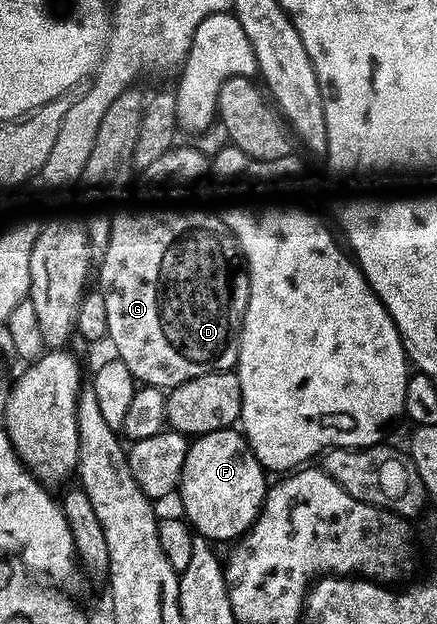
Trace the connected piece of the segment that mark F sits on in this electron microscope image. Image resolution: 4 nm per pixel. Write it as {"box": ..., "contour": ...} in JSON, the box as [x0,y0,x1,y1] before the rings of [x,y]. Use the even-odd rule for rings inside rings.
{"box":[180,429,268,543],"contour":[[[237,429],[217,430],[197,435],[186,453],[180,495],[187,522],[201,537],[211,543],[241,539],[258,518],[268,489],[267,471],[256,460],[246,442],[246,435]]]}

